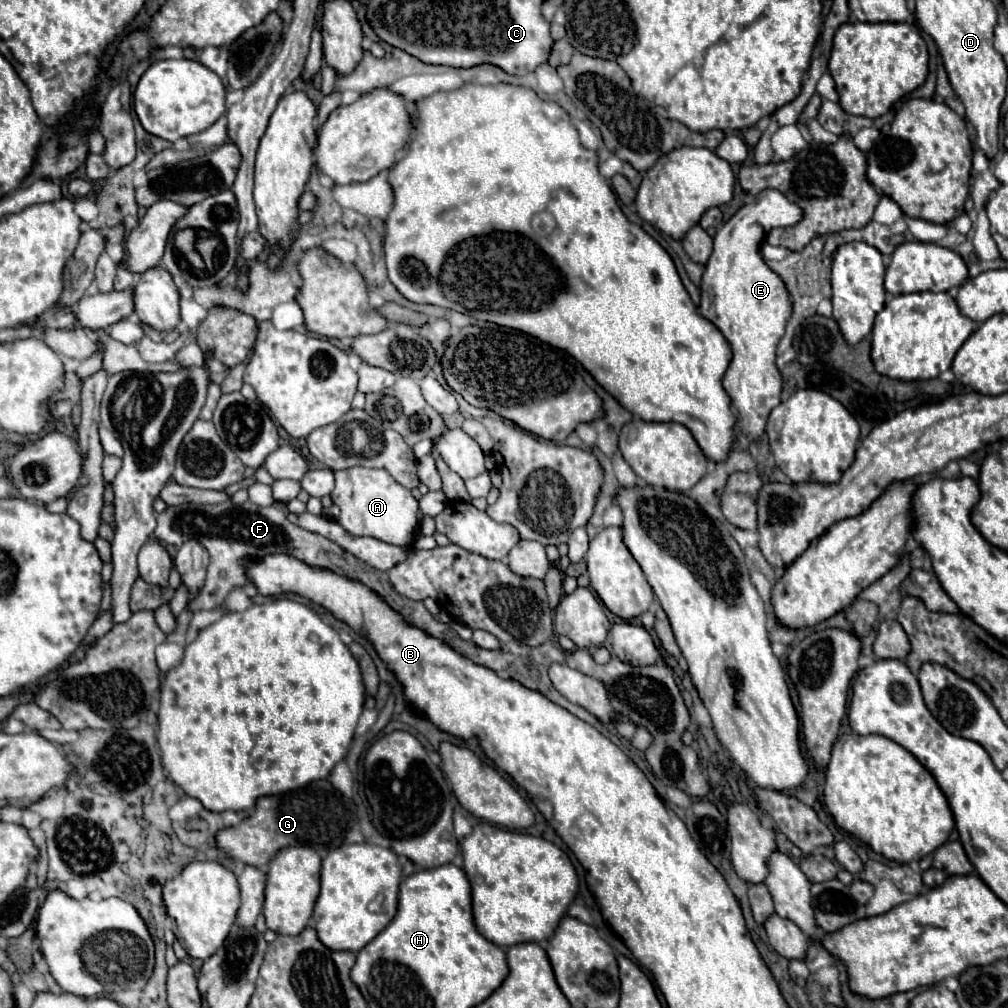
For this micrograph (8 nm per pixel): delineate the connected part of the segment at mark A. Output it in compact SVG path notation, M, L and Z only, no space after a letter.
M347 467L333 471L335 489L331 493L333 503L341 509L339 525L355 537L375 537L379 541L411 549L417 537L417 509L419 503L413 499L409 489L399 485L385 469Z

